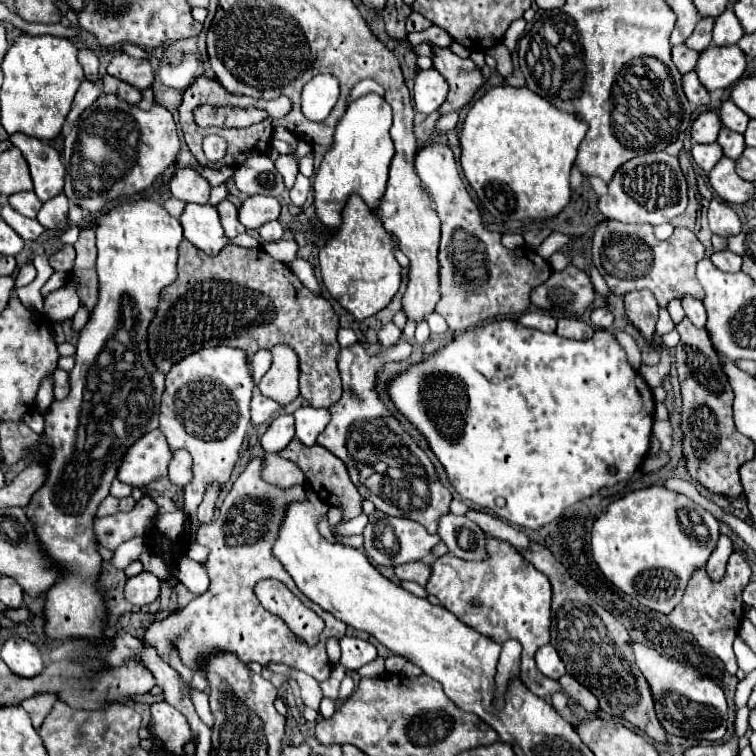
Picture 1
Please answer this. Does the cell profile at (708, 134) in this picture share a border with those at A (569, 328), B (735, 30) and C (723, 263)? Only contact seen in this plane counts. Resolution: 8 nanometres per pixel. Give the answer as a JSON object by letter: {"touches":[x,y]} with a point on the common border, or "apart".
{"A":"apart","B":"apart","C":"apart"}

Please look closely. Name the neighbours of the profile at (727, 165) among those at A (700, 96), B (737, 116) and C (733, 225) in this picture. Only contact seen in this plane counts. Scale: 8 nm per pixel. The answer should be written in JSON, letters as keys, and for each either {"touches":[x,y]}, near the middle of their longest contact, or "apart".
{"A":"apart","B":"apart","C":{"touches":[722,200]}}

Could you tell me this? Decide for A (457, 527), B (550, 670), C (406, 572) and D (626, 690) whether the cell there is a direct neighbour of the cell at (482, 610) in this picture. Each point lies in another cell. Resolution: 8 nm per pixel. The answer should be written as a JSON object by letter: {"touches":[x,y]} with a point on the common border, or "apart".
{"A":{"touches":[469,559]},"B":{"touches":[538,668]},"C":{"touches":[429,574]},"D":{"touches":[550,584]}}

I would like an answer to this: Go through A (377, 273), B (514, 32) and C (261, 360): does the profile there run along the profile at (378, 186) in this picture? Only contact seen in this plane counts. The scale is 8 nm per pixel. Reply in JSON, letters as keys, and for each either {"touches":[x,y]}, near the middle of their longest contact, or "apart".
{"A":{"touches":[345,205]},"B":"apart","C":"apart"}

